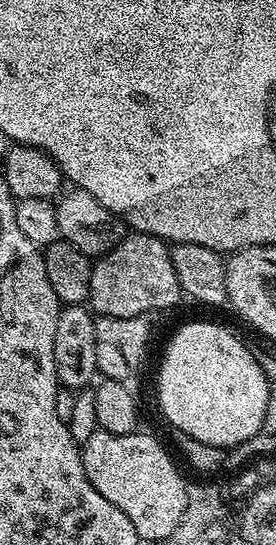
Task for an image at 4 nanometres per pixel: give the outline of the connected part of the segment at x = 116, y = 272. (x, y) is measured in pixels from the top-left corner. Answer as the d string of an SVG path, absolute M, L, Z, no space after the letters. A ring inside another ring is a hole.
M127 232L112 251L93 262L92 283L88 305L98 317L111 317L112 319L132 319L154 315L157 309L170 309L178 300L183 300L182 284L176 275L176 267L172 263L171 246L161 237L153 237L147 233Z

